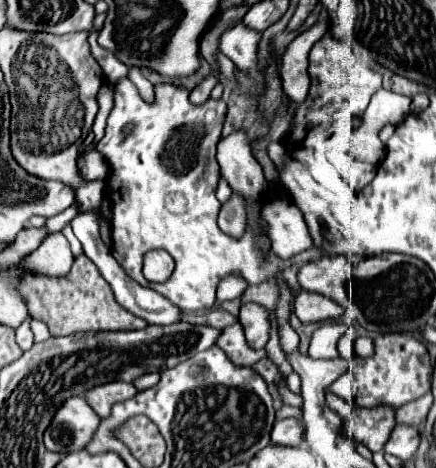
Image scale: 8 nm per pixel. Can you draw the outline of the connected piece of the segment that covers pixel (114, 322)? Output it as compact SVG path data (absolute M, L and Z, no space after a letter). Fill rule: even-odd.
M86 255L76 257L72 271L66 277L46 277L44 274L30 273L20 281L19 289L26 299L32 318L44 321L53 337L62 337L78 331L144 329L148 325L146 321L134 317L130 311L116 303L110 285L102 279L96 265Z

